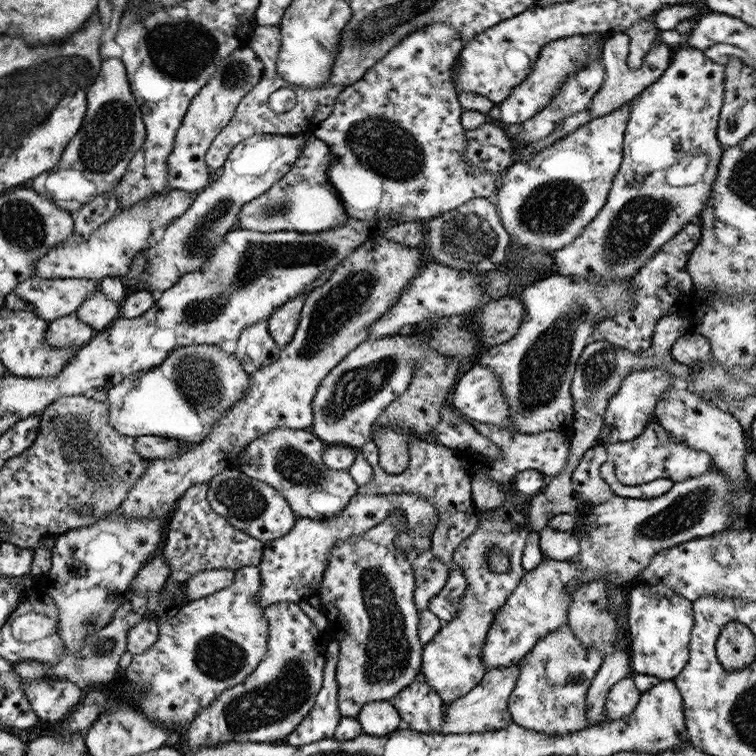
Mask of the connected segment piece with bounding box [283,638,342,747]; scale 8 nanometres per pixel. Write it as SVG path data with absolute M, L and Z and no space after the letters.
M331 638L331 643L326 650L322 688L316 695L316 702L312 710L308 712L308 716L300 722L300 726L283 738L284 743L291 744L293 747L303 747L305 744L333 738L342 718L338 710L339 688L335 679L339 652L338 642Z

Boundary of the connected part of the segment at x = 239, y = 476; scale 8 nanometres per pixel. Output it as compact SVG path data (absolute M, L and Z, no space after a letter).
M230 467L213 476L207 484L205 497L216 514L223 516L242 532L248 533L248 536L262 542L270 542L287 535L298 517L281 492L260 480L248 478L238 468Z

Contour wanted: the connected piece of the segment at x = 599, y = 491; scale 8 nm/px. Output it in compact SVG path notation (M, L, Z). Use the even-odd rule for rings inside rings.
M603 444L590 447L581 458L571 474L574 500L580 505L599 505L610 500L615 492L602 480L600 468L607 458L607 450Z

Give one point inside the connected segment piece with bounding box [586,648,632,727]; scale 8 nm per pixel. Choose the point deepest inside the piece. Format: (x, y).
(616, 666)

